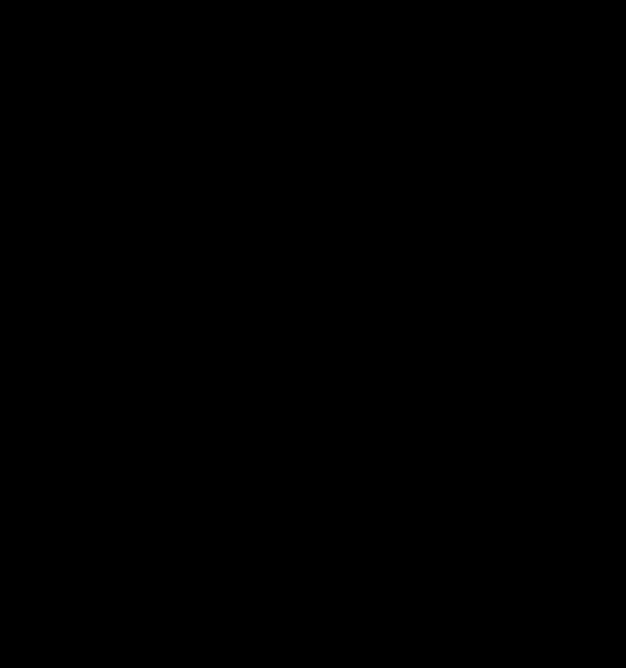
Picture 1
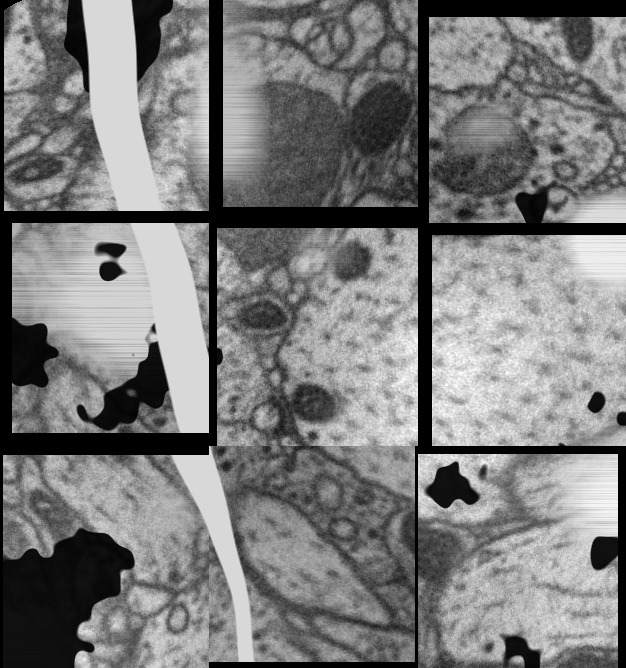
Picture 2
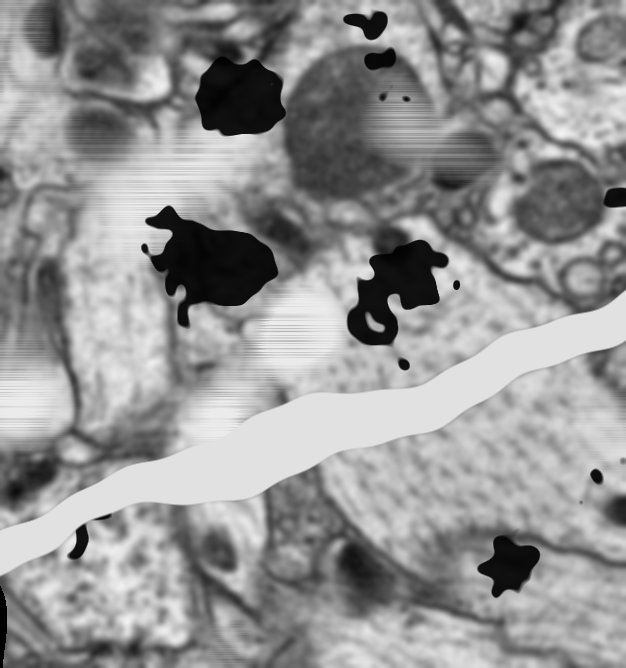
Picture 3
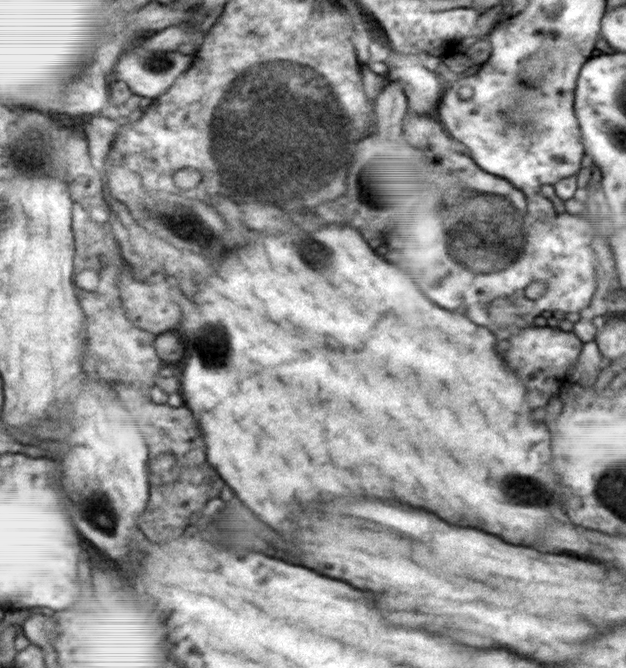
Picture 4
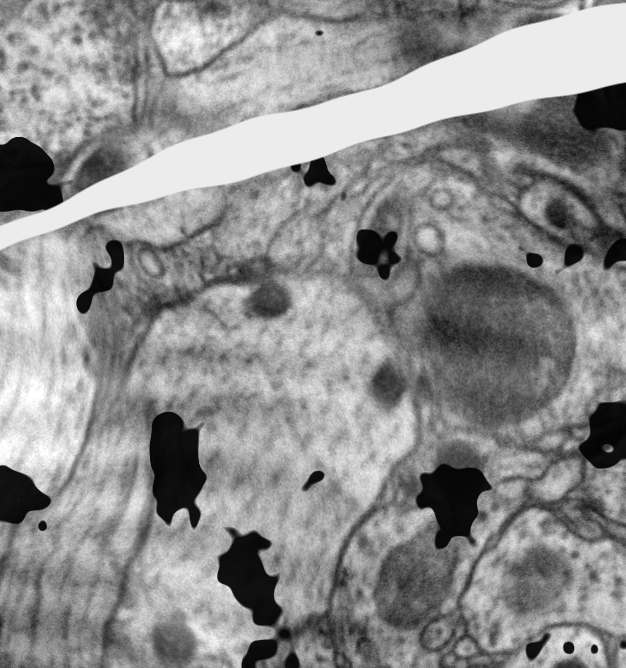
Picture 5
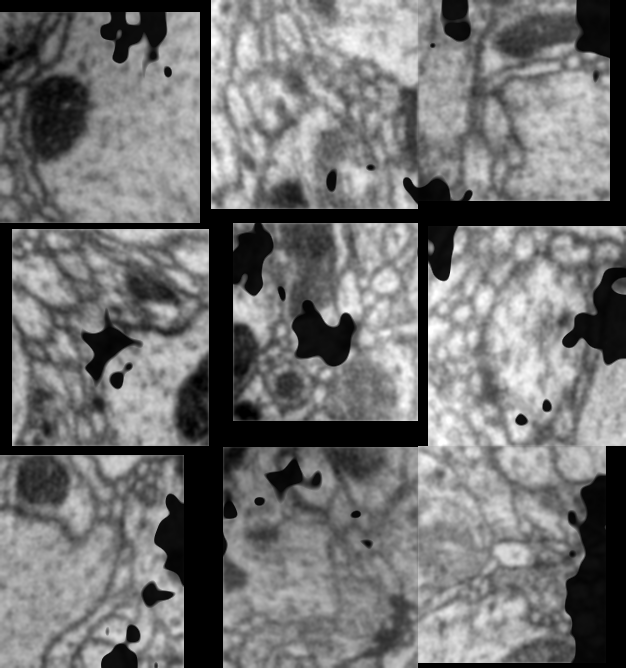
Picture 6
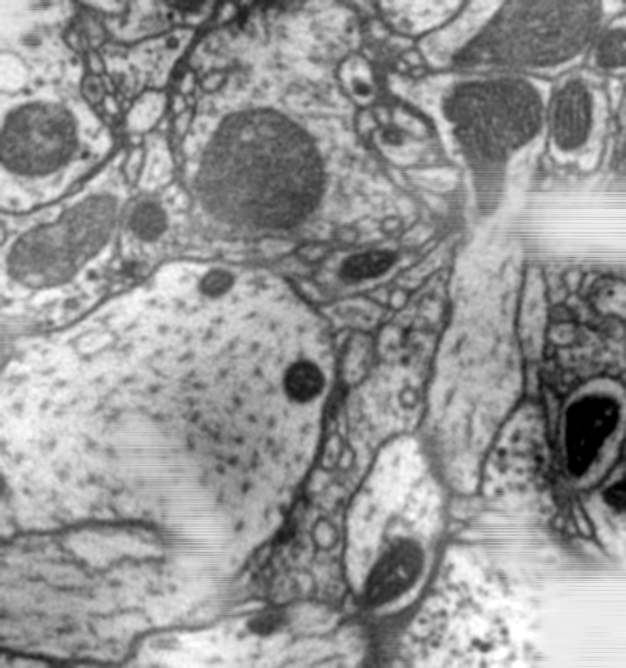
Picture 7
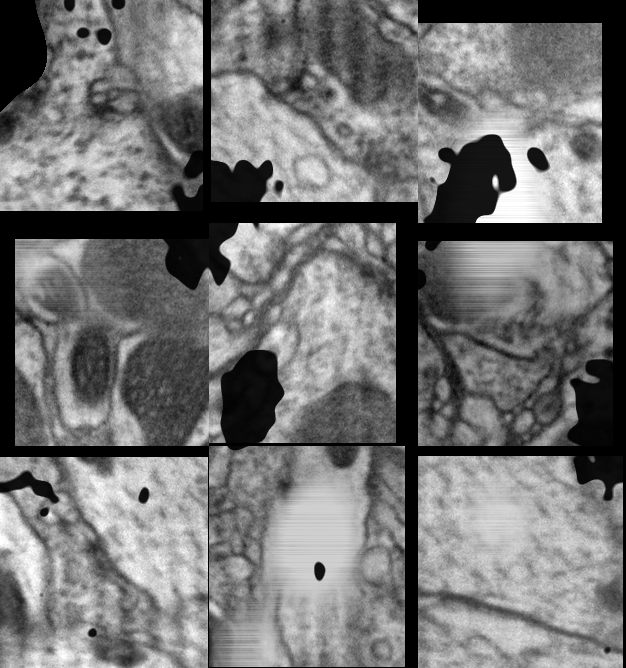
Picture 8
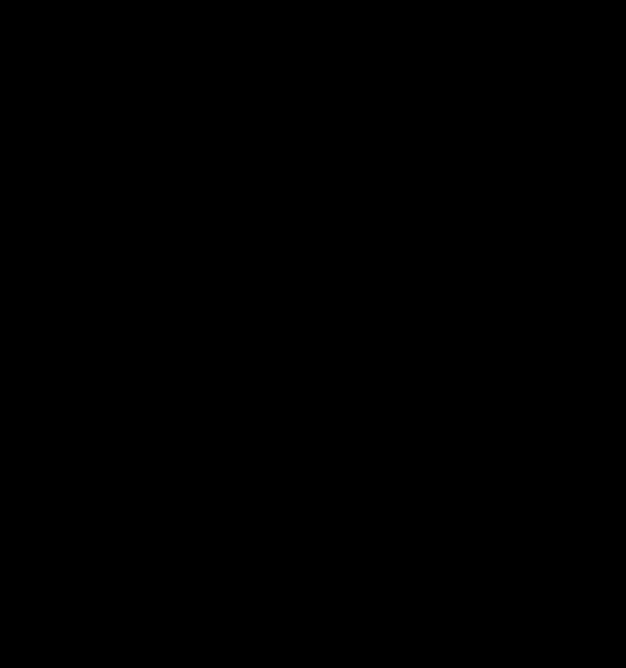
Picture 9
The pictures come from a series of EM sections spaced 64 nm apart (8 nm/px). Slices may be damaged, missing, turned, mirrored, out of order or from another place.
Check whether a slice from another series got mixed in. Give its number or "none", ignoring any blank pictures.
6

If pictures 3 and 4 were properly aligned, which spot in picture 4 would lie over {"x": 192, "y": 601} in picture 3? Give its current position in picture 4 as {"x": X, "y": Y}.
{"x": 74, "y": 565}

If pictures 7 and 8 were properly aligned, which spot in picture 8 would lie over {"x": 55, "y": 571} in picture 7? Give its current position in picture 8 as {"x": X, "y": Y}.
{"x": 559, "y": 666}

